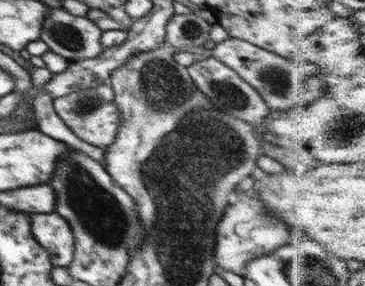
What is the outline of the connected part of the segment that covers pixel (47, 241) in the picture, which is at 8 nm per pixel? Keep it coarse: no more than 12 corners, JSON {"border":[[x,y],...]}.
{"border":[[32,214],[30,231],[54,267],[74,258],[74,233],[58,214]]}

